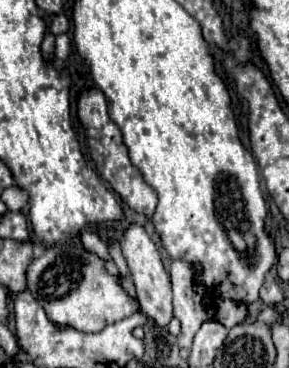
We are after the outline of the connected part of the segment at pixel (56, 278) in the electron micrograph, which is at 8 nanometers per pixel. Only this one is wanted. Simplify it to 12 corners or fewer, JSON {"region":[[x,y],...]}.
{"region":[[52,247],[26,287],[56,327],[102,331],[138,311],[104,261]]}

